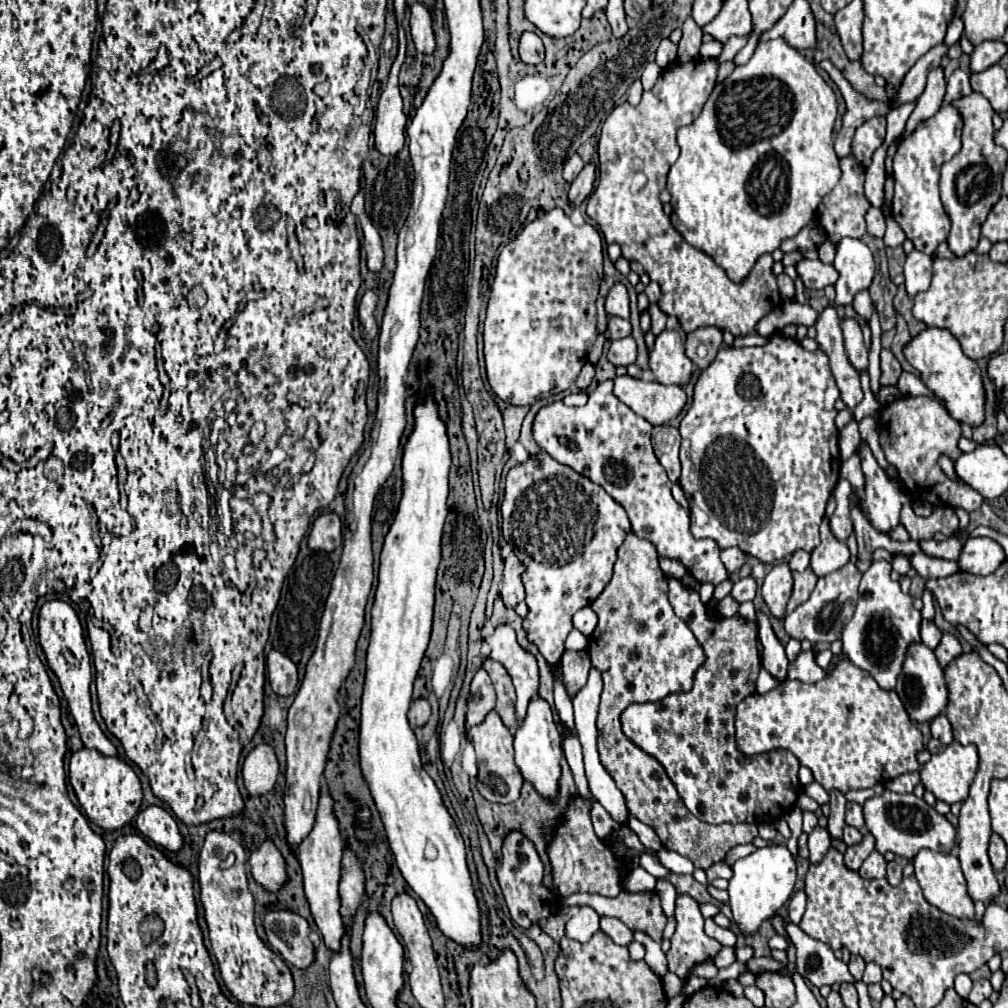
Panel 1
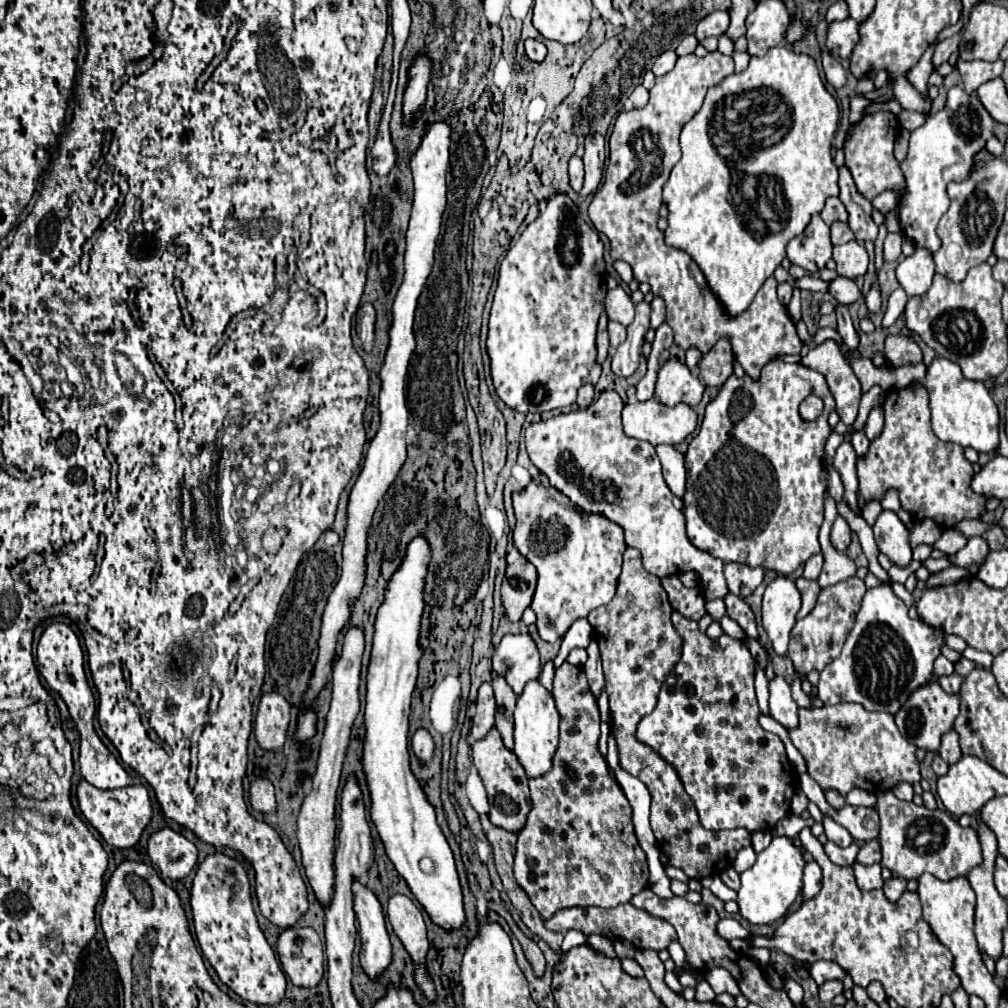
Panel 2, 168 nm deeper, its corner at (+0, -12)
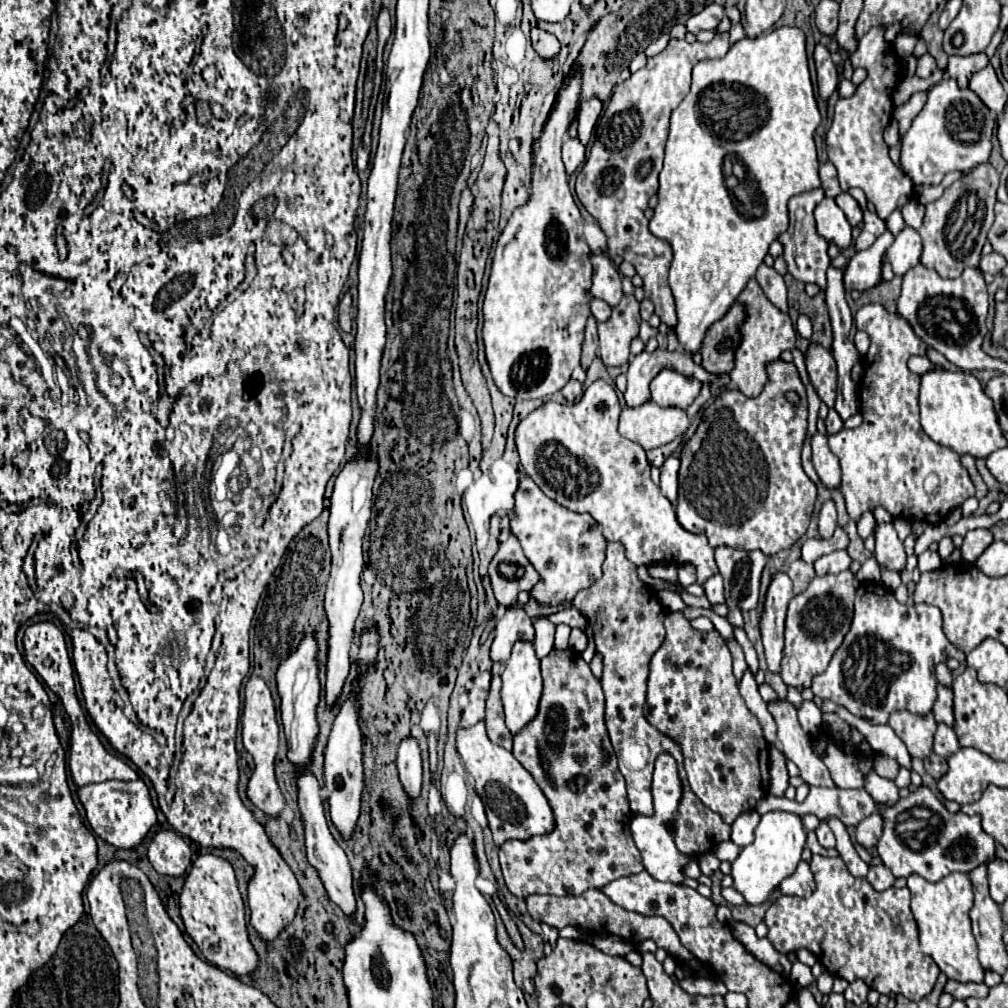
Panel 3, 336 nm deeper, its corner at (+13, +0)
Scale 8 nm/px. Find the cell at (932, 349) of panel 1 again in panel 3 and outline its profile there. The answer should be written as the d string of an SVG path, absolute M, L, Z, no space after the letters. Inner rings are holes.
M941 370L941 372L927 372L921 376L921 394L919 394L919 406L921 406L921 426L925 434L935 440L941 446L947 446L955 450L959 456L973 456L973 458L987 458L991 452L1005 448L1007 440L1003 436L1003 430L999 426L993 400L983 392L979 380L971 376L969 372L951 372L951 370Z

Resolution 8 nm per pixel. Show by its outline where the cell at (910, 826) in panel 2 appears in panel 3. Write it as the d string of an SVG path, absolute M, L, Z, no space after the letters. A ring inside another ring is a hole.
M921 786L909 798L901 798L895 806L883 808L877 806L879 814L885 820L883 836L877 844L883 864L899 878L909 874L919 874L927 882L939 882L951 872L971 872L973 868L987 864L995 858L995 840L981 828L981 816L967 816L963 812L951 814L937 800L937 796ZM913 808L925 808L927 818L913 818Z

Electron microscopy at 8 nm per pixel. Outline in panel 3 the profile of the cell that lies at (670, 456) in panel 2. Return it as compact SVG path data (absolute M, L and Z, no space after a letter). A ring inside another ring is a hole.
M671 456L661 466L661 490L671 504L677 502L677 472L679 472L679 458Z

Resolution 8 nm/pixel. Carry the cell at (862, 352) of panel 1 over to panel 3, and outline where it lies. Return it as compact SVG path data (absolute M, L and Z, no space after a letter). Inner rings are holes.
M813 188L789 200L787 208L791 224L789 224L789 230L779 236L779 242L783 244L783 258L789 268L789 274L793 274L793 278L799 278L801 282L815 282L819 284L819 288L825 288L825 272L831 264L831 258L827 256L829 244L823 236L817 234L815 218L813 218L813 206L817 206L821 198L825 198L823 188Z

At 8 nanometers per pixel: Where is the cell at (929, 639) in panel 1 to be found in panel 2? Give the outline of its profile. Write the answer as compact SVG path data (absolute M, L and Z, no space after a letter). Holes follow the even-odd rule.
M938 656L936 660L934 660L934 672L938 674L938 676L942 676L942 674L952 674L954 672L954 666L952 666L952 662L946 658L946 656Z

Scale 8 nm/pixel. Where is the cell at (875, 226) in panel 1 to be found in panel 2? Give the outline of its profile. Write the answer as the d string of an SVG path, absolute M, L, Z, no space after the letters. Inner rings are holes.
M840 166L840 180L838 180L838 186L840 186L840 200L844 202L850 218L848 218L848 226L852 228L852 232L856 234L858 240L866 242L876 242L876 236L878 236L878 226L874 224L872 220L872 202L866 200L854 180L852 180L852 174L846 166Z

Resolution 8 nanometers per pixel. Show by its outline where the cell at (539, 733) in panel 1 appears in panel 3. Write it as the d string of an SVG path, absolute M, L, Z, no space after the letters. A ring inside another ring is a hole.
M527 640L515 642L515 646L511 650L511 656L505 664L501 680L503 680L501 698L503 698L503 706L505 706L505 720L507 720L509 730L513 734L517 734L517 730L521 730L521 726L525 726L525 722L529 722L529 718L533 718L533 714L537 714L537 706L539 706L541 690L543 690L539 658L537 658L531 642L527 642Z

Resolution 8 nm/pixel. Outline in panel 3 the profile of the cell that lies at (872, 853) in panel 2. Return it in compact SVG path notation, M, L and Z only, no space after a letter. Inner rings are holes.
M873 812L871 816L867 816L863 822L857 824L857 832L855 832L855 840L863 846L863 848L873 848L883 832L883 818L879 812Z

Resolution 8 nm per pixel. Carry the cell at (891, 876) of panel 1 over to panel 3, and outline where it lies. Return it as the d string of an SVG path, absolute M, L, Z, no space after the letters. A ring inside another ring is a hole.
M879 864L879 866L871 866L869 868L869 874L867 874L867 880L871 882L871 886L875 888L875 890L887 890L887 888L891 888L893 884L895 884L895 876L893 876L893 872L887 868L887 866L883 866L883 864Z

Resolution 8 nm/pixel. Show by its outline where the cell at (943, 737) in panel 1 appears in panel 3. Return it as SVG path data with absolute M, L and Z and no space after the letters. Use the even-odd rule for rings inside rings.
M937 726L937 732L935 732L935 746L933 746L933 752L943 756L943 758L949 758L951 754L955 754L959 750L959 742L957 742L957 736L953 732L951 726Z

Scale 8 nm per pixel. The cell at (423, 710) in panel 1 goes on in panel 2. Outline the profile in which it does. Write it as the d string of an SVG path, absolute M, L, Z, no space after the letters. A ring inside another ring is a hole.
M418 728L414 732L414 736L412 736L412 750L424 762L432 758L432 754L434 754L434 740L432 740L432 736L430 736L428 730Z

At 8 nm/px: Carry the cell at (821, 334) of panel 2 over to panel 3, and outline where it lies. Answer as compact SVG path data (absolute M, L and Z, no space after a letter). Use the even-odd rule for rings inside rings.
M915 356L913 358L913 370L911 372L915 372L915 374L927 374L931 370L941 370L941 366L933 364L929 358L923 358L923 356Z

